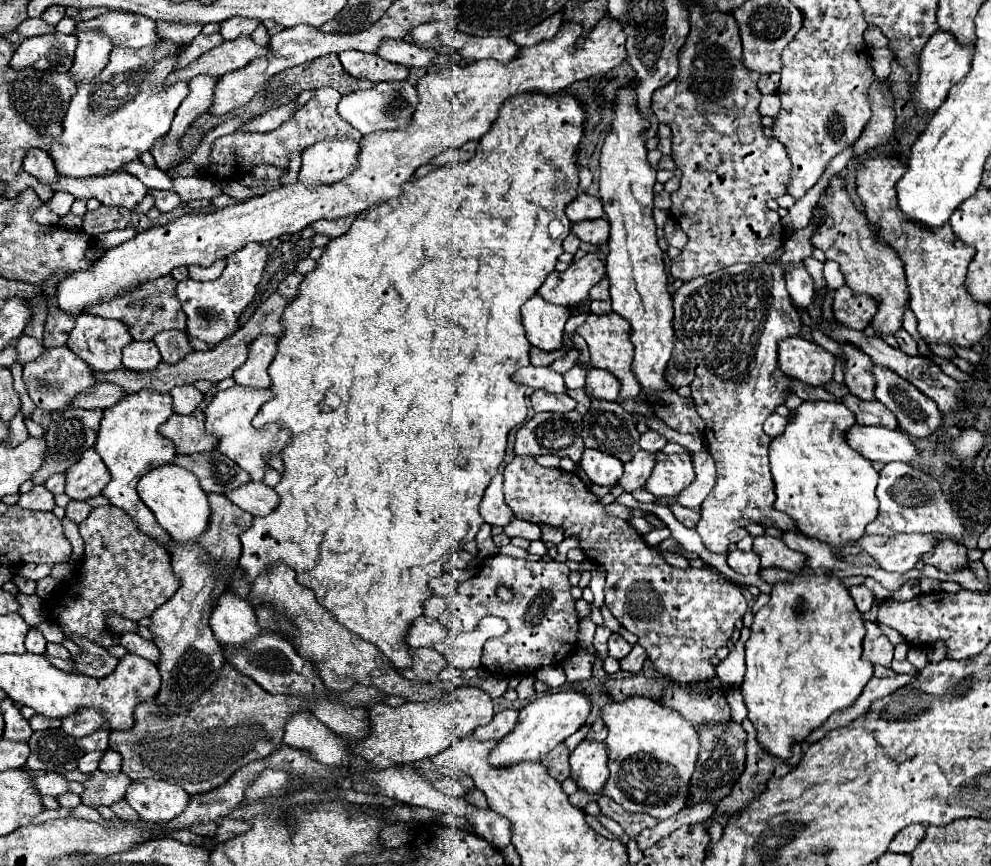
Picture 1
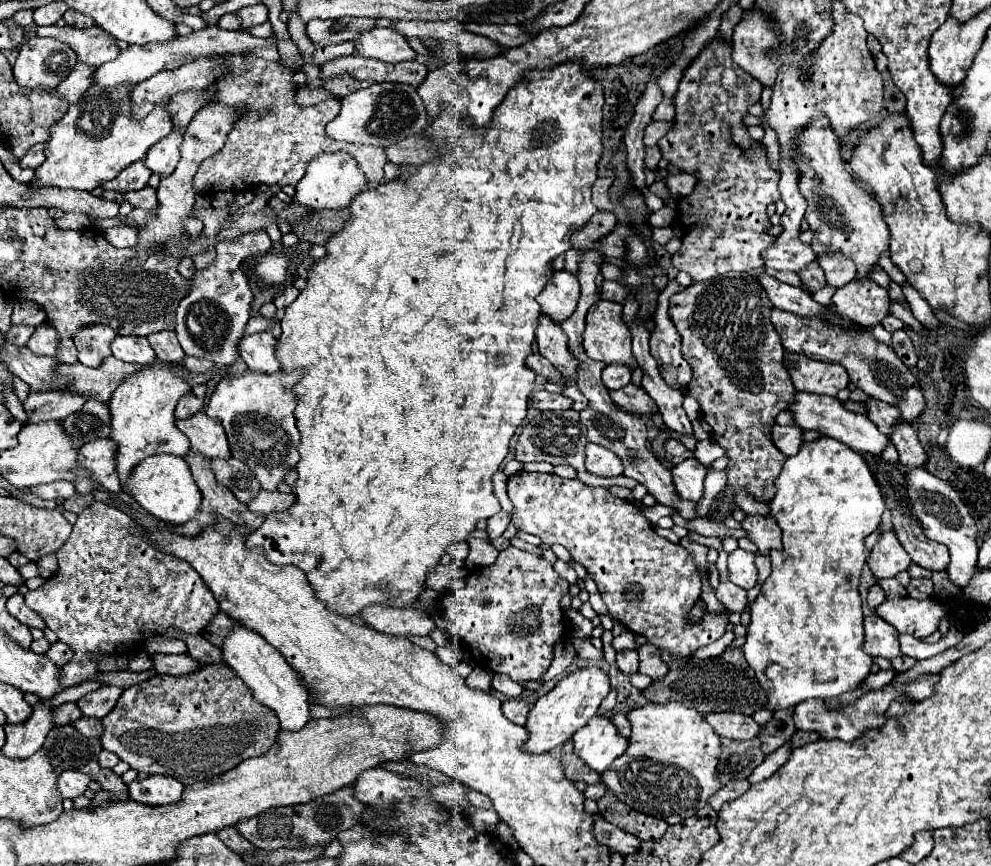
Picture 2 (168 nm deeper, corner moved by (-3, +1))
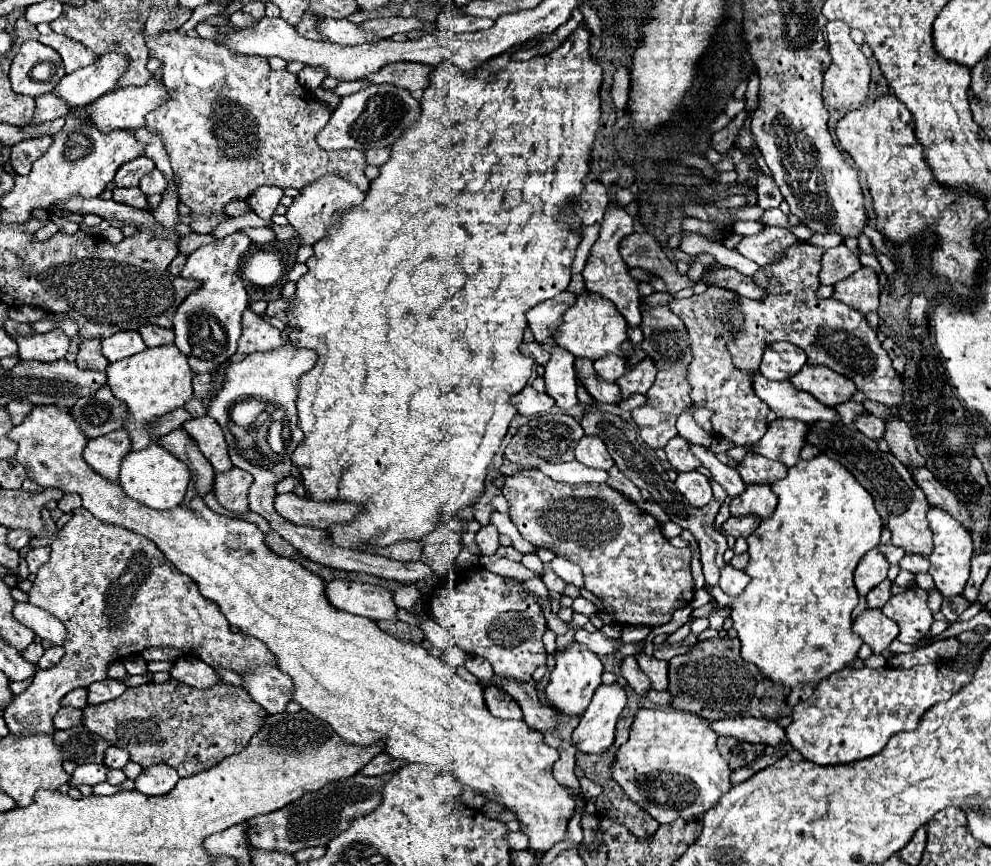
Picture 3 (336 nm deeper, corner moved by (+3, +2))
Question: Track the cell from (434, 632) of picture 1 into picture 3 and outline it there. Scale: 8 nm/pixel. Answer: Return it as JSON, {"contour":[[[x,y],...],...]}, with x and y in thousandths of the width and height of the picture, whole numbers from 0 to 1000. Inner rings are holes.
{"contour":[[[334,670],[328,679],[328,686],[330,686],[330,693],[346,707],[368,711],[376,718],[401,716],[401,700],[397,697],[395,684],[386,677]]]}

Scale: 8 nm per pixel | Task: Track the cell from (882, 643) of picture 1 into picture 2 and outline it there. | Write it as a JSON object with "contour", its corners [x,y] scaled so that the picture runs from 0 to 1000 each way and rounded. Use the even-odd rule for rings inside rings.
{"contour":[[[885,708],[873,712],[871,717],[873,724],[873,754],[883,759],[893,759],[893,761],[901,761],[907,756],[907,731],[901,722],[897,722],[895,717],[891,717]]]}

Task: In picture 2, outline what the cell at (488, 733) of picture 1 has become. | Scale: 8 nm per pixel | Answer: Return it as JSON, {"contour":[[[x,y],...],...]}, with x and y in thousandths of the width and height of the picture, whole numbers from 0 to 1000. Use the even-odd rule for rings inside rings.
{"contour":[[[526,805],[524,807],[512,807],[512,809],[508,809],[506,821],[514,833],[518,833],[522,837],[530,837],[532,835],[532,823],[534,823],[534,812]]]}

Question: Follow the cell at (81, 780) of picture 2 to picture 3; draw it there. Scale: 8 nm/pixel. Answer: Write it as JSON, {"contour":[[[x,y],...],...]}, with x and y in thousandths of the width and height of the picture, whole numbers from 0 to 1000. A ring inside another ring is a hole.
{"contour":[[[82,882],[72,894],[72,905],[74,908],[82,908],[82,905],[96,908],[100,903],[106,903],[106,896],[108,896],[108,885],[104,885],[104,882]]]}

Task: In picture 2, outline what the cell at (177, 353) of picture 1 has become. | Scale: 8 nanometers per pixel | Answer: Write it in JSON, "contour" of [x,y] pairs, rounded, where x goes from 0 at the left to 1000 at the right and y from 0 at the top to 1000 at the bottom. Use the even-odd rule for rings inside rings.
{"contour":[[[160,382],[160,385],[152,385],[148,387],[154,405],[158,408],[158,412],[162,417],[171,417],[171,419],[185,419],[185,403],[177,389],[177,382]]]}

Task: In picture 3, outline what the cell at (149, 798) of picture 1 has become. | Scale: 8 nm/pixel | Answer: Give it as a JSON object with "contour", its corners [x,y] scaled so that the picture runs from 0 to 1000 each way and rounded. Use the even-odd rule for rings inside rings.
{"contour":[[[160,882],[142,889],[142,894],[136,901],[136,912],[146,919],[164,919],[177,910],[179,901],[181,896],[175,887]]]}

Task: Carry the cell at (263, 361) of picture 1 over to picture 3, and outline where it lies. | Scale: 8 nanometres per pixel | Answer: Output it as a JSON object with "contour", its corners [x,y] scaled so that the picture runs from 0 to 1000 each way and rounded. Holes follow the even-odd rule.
{"contour":[[[251,356],[245,360],[243,390],[239,400],[239,413],[247,413],[257,406],[273,406],[286,400],[284,383],[271,376],[263,365],[255,363]]]}

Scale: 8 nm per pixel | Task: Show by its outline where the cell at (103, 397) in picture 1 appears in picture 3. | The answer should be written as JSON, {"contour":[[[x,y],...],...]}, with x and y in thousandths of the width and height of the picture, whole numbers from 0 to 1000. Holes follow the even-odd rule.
{"contour":[[[13,462],[11,467],[7,467],[7,476],[9,476],[15,492],[21,490],[29,480],[31,473],[33,473],[33,467],[29,462]]]}

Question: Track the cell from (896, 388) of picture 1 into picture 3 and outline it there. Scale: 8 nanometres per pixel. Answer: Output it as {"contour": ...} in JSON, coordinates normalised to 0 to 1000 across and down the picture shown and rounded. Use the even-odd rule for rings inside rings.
{"contour":[[[800,282],[788,303],[770,307],[760,323],[774,335],[772,346],[746,344],[752,374],[748,386],[736,397],[740,420],[752,430],[766,430],[770,404],[774,397],[794,393],[814,406],[814,420],[837,423],[851,434],[857,434],[865,450],[875,460],[891,464],[897,471],[907,469],[911,462],[911,439],[901,427],[899,413],[889,400],[885,383],[877,379],[873,365],[847,346],[826,346],[822,335],[826,333],[826,298],[832,289],[816,282]]]}

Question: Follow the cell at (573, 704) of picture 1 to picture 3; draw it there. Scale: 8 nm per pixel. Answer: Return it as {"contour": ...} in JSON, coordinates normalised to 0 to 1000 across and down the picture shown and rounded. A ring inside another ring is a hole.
{"contour":[[[580,741],[574,748],[570,748],[566,755],[562,755],[562,767],[556,776],[556,785],[550,794],[550,804],[556,811],[556,815],[570,829],[586,827],[594,815],[600,797],[606,792],[606,778],[608,778],[606,762],[588,744]]]}

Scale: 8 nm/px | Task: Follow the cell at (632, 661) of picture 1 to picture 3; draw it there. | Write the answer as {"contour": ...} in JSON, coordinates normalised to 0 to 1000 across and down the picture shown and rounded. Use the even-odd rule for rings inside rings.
{"contour":[[[643,755],[643,764],[645,764],[645,771],[655,781],[657,794],[661,797],[673,794],[673,764],[671,762],[663,762],[661,758],[653,758],[653,755]]]}

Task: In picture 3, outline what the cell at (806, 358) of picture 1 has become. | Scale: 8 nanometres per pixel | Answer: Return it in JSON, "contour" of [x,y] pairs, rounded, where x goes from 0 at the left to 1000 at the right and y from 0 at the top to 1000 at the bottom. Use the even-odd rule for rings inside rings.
{"contour":[[[812,420],[808,430],[798,436],[798,443],[806,450],[816,453],[832,469],[845,469],[849,464],[855,464],[857,457],[863,453],[863,443],[855,434],[841,430],[839,425],[816,420]]]}

